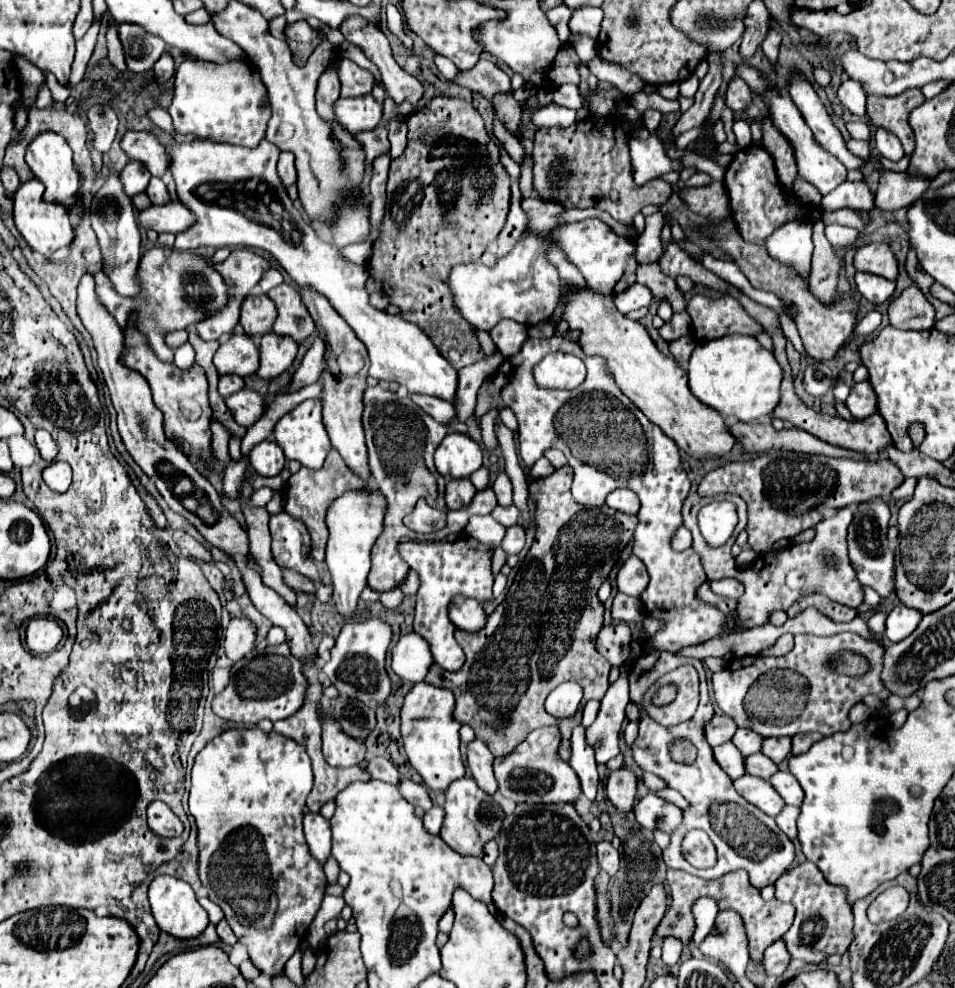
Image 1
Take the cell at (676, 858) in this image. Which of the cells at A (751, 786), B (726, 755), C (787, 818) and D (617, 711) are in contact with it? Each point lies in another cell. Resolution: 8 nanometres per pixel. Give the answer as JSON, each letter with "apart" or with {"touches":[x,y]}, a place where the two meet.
{"A":{"touches":[749,802]},"B":{"touches":[721,767]},"C":{"touches":[780,830]},"D":{"touches":[628,688]}}

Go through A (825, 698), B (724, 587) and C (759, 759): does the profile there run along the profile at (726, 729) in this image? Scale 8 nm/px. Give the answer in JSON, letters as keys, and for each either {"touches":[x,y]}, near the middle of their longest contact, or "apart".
{"A":{"touches":[731,719]},"B":"apart","C":"apart"}

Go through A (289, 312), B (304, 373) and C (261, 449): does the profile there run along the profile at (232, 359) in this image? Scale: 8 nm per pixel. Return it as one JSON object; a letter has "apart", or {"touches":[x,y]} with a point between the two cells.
{"A":"apart","B":"apart","C":"apart"}

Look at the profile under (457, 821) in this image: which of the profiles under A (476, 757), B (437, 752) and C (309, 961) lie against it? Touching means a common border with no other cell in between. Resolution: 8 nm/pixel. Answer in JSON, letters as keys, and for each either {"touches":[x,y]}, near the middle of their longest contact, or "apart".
{"A":{"touches":[479,786]},"B":{"touches":[455,780]},"C":"apart"}

